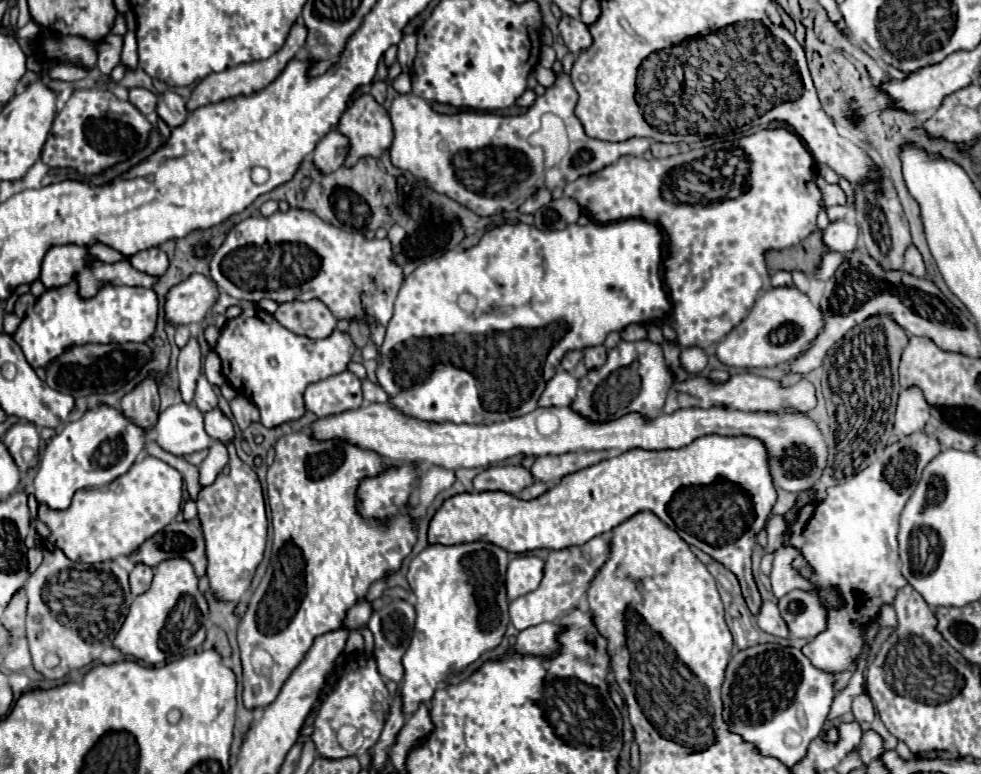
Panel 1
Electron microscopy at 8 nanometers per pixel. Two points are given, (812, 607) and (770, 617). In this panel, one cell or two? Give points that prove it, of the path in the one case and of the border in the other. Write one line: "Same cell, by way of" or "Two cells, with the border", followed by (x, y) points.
Two cells, with the border (777, 604), (780, 614), (782, 615), (782, 618), (784, 618), (785, 623), (788, 625), (788, 630), (790, 631), (792, 640)

